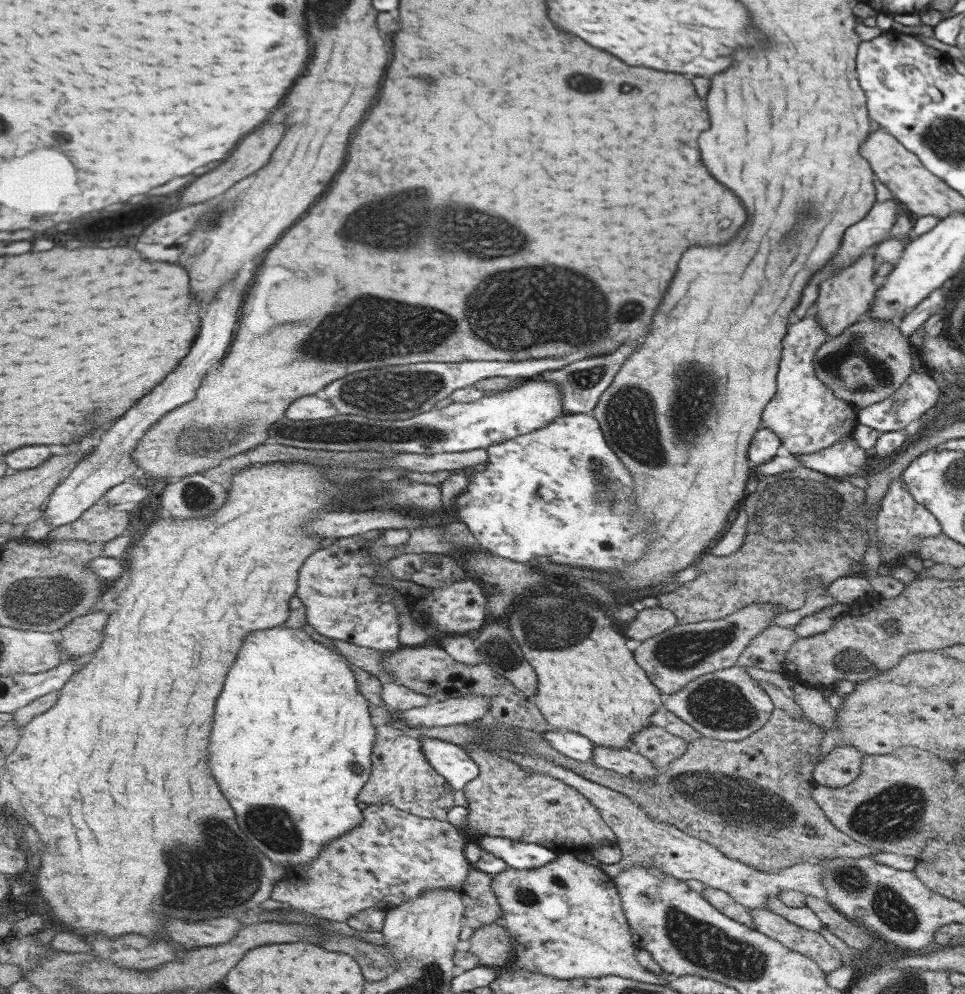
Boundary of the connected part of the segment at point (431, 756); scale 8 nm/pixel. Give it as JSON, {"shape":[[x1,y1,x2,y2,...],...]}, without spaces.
{"shape":[[421,737,421,742,432,769,440,774,453,790,461,790,478,775,477,764,459,746,427,737]]}

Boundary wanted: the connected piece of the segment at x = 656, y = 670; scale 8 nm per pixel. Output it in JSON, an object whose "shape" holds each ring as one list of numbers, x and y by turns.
{"shape":[[770,602,753,603,727,617,713,621,695,623,677,621,671,628,643,642,634,643,633,654,651,682,660,687,661,694,669,696,699,676,735,665,749,641,771,625,775,615,783,614,785,611,787,610,782,610,780,606]]}

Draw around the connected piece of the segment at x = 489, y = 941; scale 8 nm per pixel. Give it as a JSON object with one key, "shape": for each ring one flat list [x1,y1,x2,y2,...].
{"shape":[[499,922,482,924,475,929,469,937,469,952,479,959,479,964,502,969,508,966,508,963,514,958,512,952,512,942,506,933,506,930]]}

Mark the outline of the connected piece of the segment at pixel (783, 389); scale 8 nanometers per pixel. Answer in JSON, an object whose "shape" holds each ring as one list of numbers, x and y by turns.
{"shape":[[814,309,796,322,790,321,784,334,781,374,776,374,777,398,764,406,763,427,777,436,790,455,819,452,851,434,857,423,857,409,835,397,832,390,815,376,812,358,826,338,826,331,815,318]]}

